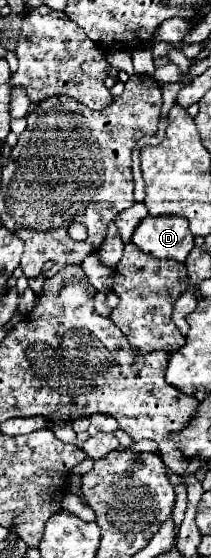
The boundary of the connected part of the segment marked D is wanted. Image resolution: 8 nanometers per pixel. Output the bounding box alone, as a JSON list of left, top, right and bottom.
[133,215,193,263]

